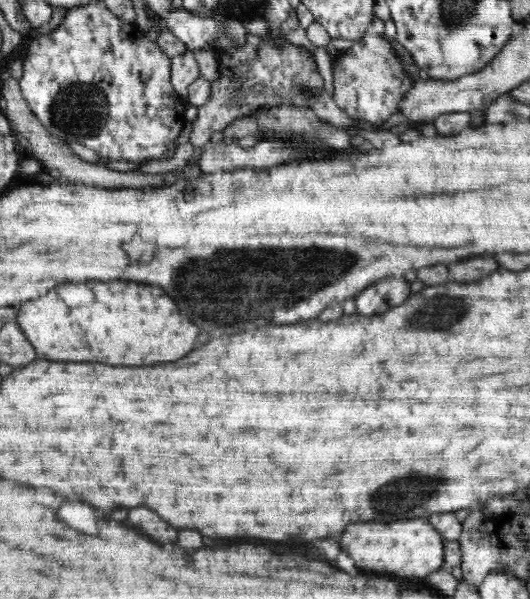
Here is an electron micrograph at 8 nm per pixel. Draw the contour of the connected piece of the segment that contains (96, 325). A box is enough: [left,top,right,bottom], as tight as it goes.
[16,282,198,366]

